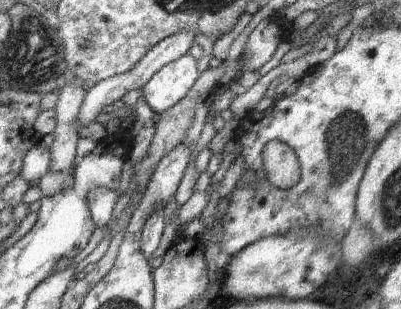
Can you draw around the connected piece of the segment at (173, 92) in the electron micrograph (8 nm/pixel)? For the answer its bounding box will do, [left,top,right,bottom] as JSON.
[141,53,200,116]

